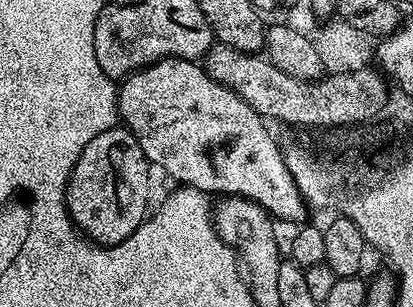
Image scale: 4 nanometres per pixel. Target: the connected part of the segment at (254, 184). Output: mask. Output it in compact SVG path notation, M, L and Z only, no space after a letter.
M159 59L157 63L152 63L148 67L141 67L140 70L132 72L127 79L119 84L116 106L123 126L127 127L131 131L132 136L138 141L138 145L142 149L144 156L148 158L149 164L153 168L161 167L170 178L177 179L175 181L177 184L205 191L210 197L224 196L254 199L260 206L266 208L269 215L275 217L277 220L289 219L292 225L300 225L307 220L304 218L310 214L309 208L306 206L304 196L298 189L298 185L294 181L290 169L286 169L286 161L284 160L281 144L279 142L276 144L275 137L268 132L269 124L266 122L264 116L258 114L249 103L242 101L242 97L238 97L238 93L234 93L226 85L214 81L214 77L210 77L199 62L190 59Z

